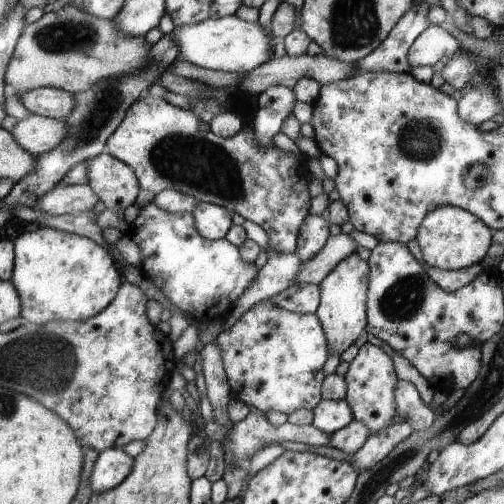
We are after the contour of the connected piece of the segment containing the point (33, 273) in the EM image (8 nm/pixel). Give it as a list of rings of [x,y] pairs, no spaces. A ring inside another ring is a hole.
[[[39,227],[18,236],[13,244],[15,259],[11,281],[23,302],[21,315],[28,323],[85,321],[106,309],[119,294],[122,280],[110,252],[91,238]]]

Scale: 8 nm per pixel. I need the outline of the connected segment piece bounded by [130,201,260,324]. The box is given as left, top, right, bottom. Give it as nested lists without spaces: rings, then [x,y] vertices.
[[[154,201],[139,210],[130,236],[140,247],[140,270],[186,316],[201,324],[225,317],[238,296],[242,296],[258,276],[260,267],[242,262],[239,247],[227,238],[204,238],[195,226],[192,213],[169,213],[158,208]]]

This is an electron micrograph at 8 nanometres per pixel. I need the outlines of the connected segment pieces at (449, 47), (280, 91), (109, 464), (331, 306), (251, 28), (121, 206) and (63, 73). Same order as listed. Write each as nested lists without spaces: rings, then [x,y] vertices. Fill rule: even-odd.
[[[430,25],[410,46],[410,68],[431,66],[444,56],[451,57],[462,50],[460,42],[442,26]]]
[[[270,86],[257,97],[257,109],[252,115],[251,126],[256,132],[256,146],[272,146],[272,138],[280,132],[282,122],[294,112],[297,98],[294,88]]]
[[[107,448],[99,452],[90,474],[90,488],[103,493],[118,486],[132,472],[135,458],[122,449]]]
[[[357,252],[344,258],[342,262],[322,282],[320,282],[320,304],[315,312],[323,323],[330,354],[339,356],[348,350],[354,340],[362,334],[366,324],[366,290],[368,290],[368,264]]]
[[[237,15],[220,18],[208,18],[200,24],[184,24],[174,27],[172,38],[180,50],[180,57],[190,64],[196,64],[212,70],[224,72],[251,71],[262,65],[271,57],[270,50],[274,51],[275,41],[270,42],[268,34],[260,26],[260,22],[252,22],[240,19]]]
[[[111,154],[88,158],[88,182],[110,212],[117,213],[135,204],[139,178],[134,169]]]
[[[71,3],[55,12],[44,13],[40,20],[26,25],[19,41],[16,43],[12,58],[8,63],[4,82],[7,90],[17,96],[21,93],[38,89],[40,87],[58,87],[70,94],[78,94],[82,90],[88,90],[96,82],[112,76],[124,76],[138,72],[148,66],[148,54],[152,54],[154,44],[146,41],[146,36],[120,36],[118,28],[112,24],[111,19],[94,18],[84,14],[80,8]]]

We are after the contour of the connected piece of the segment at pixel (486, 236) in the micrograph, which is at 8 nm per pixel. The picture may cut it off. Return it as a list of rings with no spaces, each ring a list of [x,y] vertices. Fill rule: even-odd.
[[[438,206],[428,213],[416,235],[425,262],[446,270],[460,270],[482,262],[492,244],[492,229],[475,214],[461,208]]]

